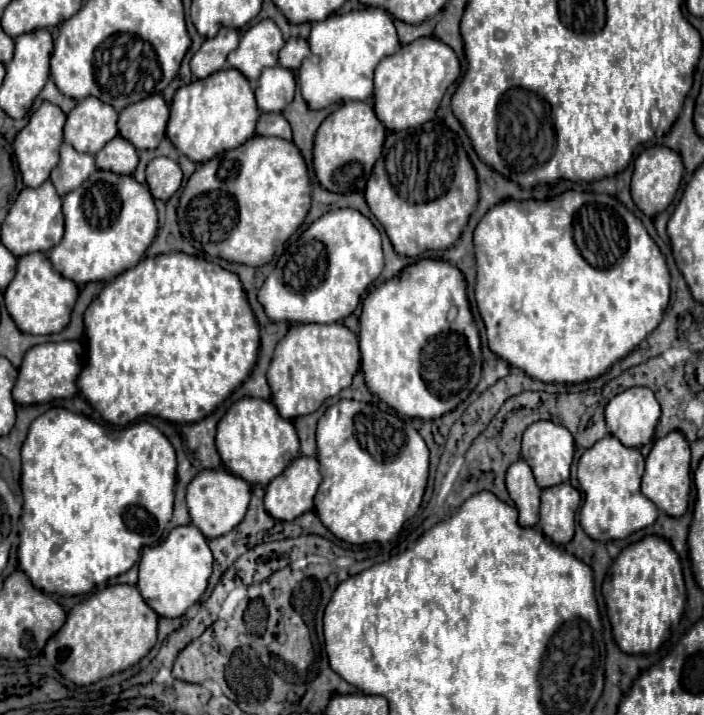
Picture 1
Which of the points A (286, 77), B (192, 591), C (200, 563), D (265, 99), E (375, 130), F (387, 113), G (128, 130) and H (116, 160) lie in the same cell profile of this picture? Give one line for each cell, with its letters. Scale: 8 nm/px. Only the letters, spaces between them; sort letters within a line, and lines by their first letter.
A D
B C
E
F
G
H

